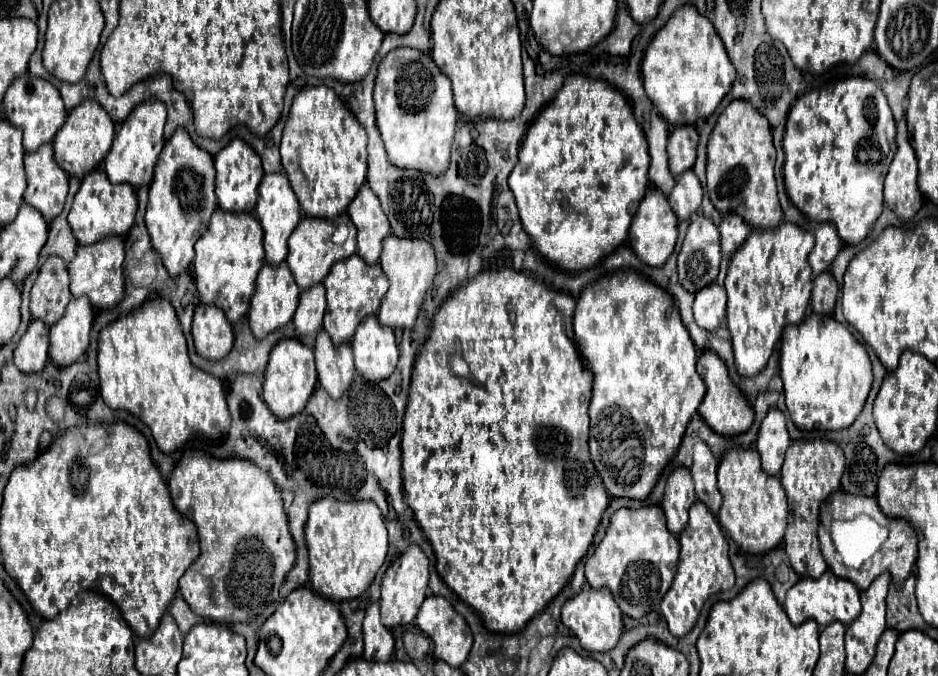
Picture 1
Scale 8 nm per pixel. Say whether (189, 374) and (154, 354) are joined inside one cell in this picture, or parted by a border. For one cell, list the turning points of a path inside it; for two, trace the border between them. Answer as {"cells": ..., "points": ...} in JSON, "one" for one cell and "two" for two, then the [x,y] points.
{"cells":"one","points":[[174,365]]}

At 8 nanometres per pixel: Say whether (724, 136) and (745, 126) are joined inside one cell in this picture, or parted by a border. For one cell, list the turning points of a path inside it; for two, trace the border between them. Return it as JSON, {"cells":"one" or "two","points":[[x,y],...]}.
{"cells":"one","points":[[734,137]]}

